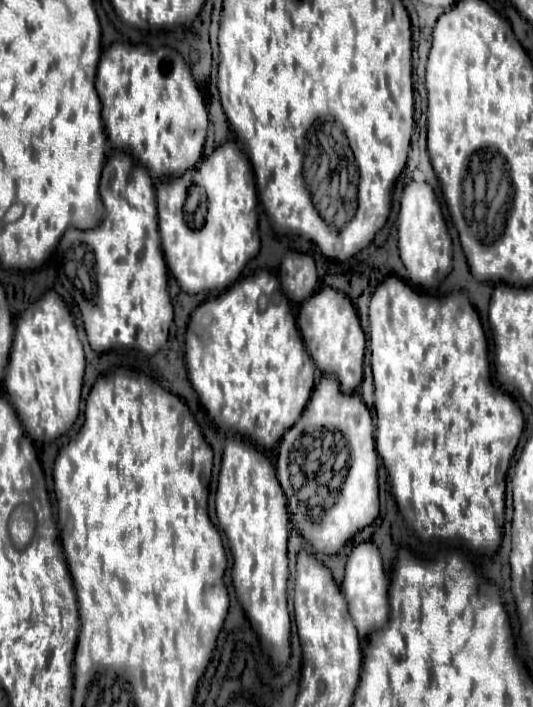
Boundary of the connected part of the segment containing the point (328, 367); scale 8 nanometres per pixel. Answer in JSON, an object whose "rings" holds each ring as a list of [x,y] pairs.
{"rings":[[[335,288],[317,290],[299,310],[299,328],[303,342],[313,356],[321,372],[333,372],[339,378],[341,390],[345,394],[355,392],[363,380],[363,356],[365,356],[365,334],[359,324],[359,316],[349,296]]]}

